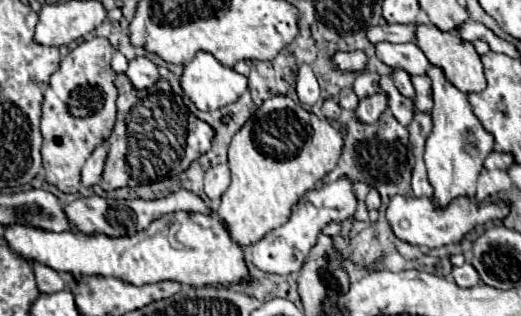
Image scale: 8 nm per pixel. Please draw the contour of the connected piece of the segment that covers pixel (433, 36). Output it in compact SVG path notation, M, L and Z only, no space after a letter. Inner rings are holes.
M422 24L416 30L416 46L426 54L426 58L430 60L430 64L438 66L444 70L446 78L464 94L470 92L482 92L486 88L486 78L484 78L484 70L482 70L482 62L480 56L476 54L472 42L466 42L462 38L458 38L456 32L440 32L434 24Z

